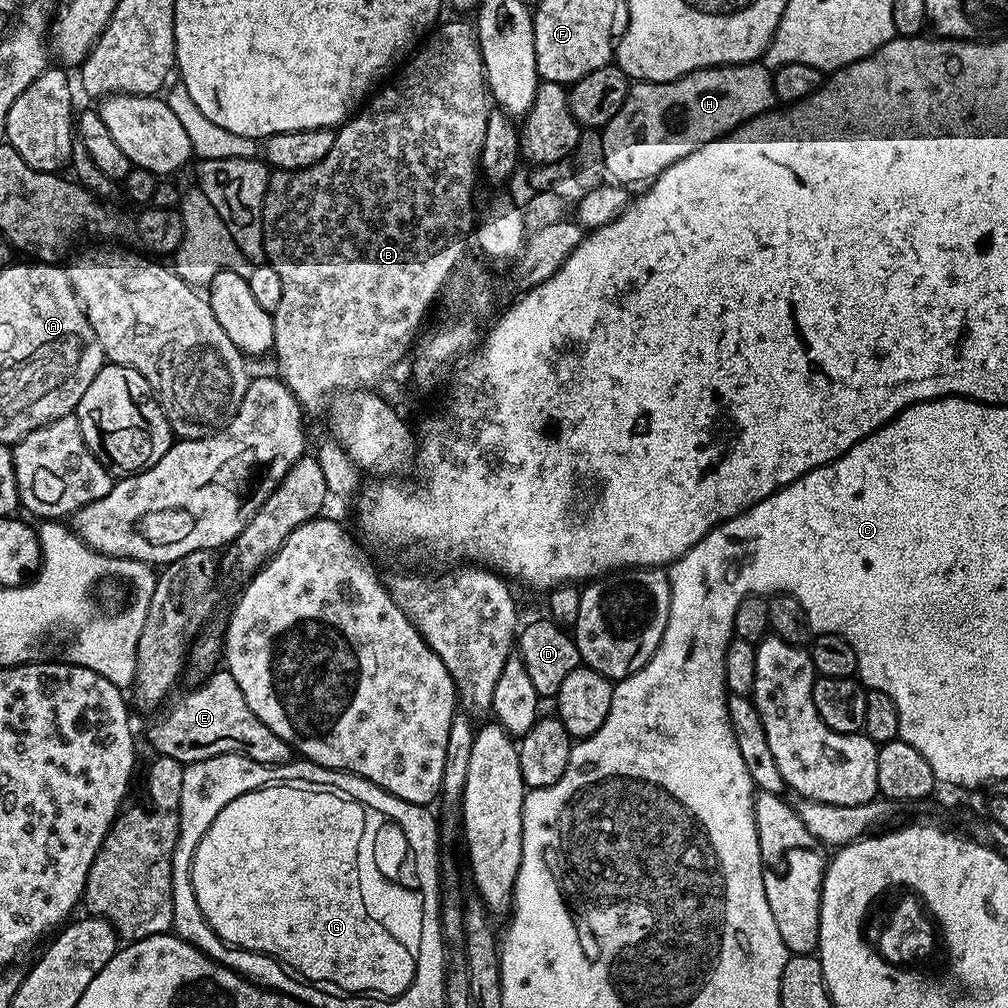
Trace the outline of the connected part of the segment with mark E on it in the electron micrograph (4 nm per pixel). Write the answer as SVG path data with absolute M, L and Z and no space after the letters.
M213 671L205 680L205 684L190 689L165 716L155 717L156 725L149 730L148 740L159 755L174 758L185 766L218 754L242 754L263 764L287 764L293 759L294 749L246 706L238 682L228 671Z

